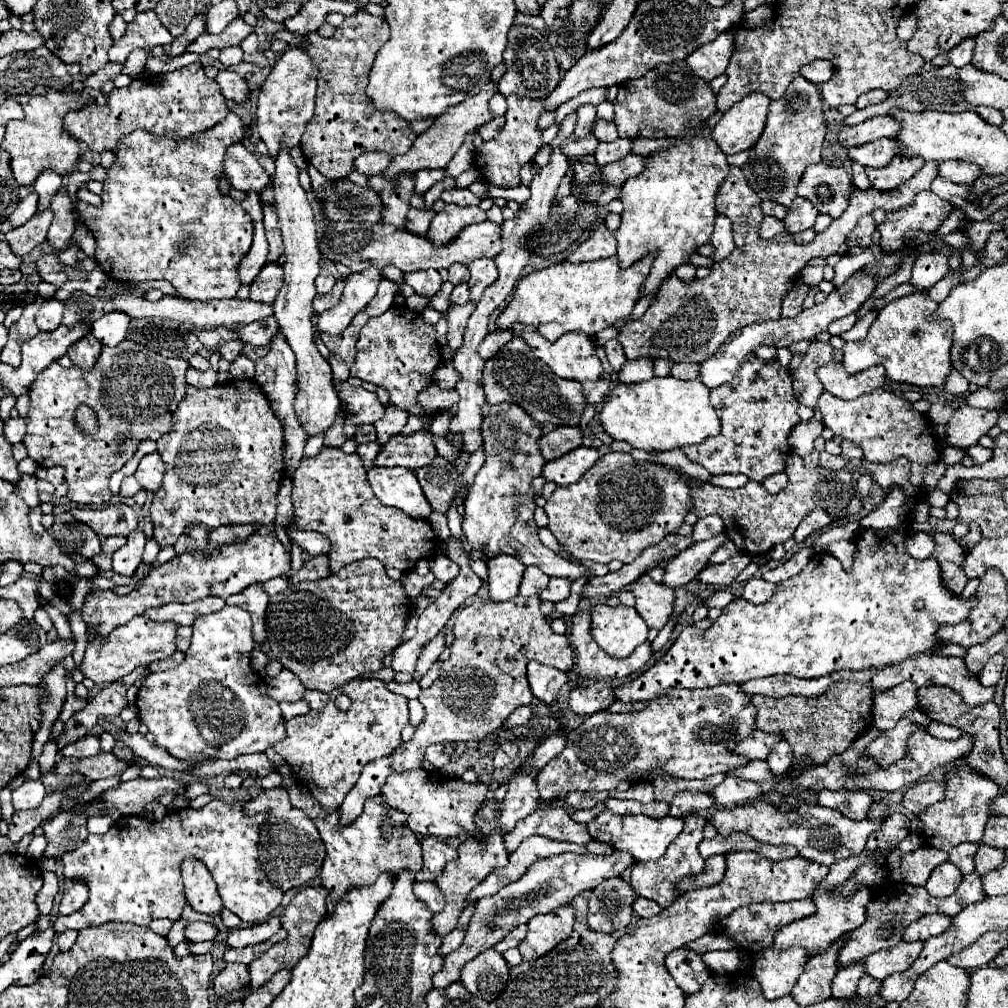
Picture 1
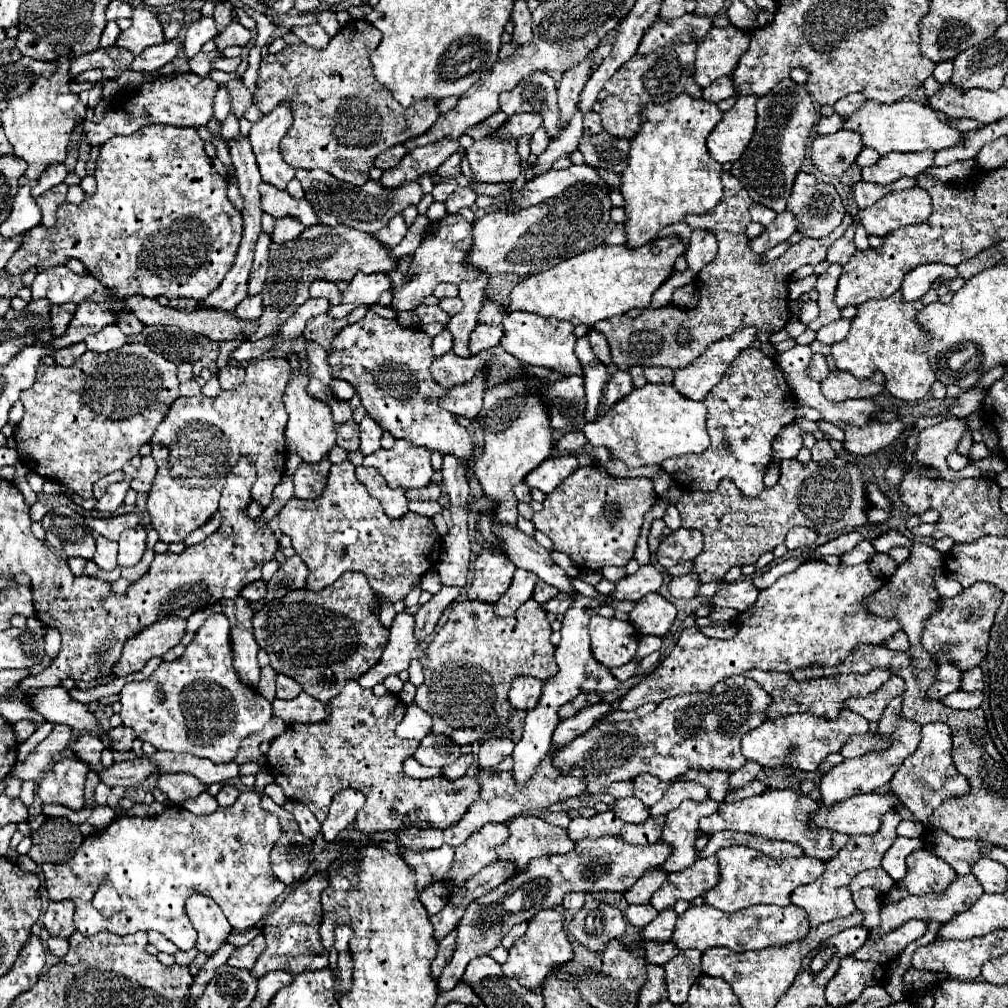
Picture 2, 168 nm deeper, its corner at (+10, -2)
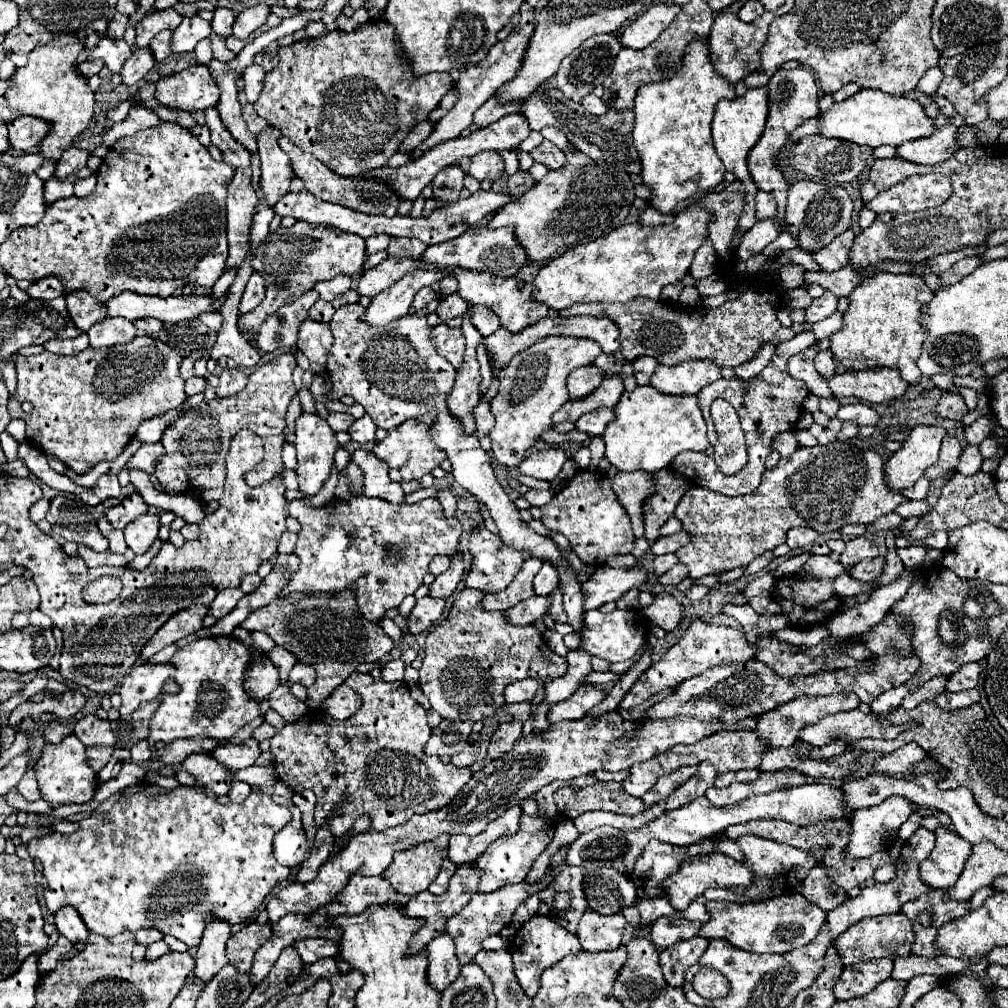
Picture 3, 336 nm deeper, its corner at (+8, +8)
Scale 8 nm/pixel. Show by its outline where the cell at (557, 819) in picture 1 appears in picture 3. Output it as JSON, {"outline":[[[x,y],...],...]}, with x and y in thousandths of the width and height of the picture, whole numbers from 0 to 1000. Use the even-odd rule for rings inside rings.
{"outline":[[[518,809],[516,822],[512,828],[496,830],[484,842],[468,856],[472,862],[478,864],[474,874],[474,886],[488,886],[504,876],[518,876],[528,860],[528,856],[534,852],[534,848],[546,838],[550,830],[550,818],[540,818],[540,814],[534,809]]]}

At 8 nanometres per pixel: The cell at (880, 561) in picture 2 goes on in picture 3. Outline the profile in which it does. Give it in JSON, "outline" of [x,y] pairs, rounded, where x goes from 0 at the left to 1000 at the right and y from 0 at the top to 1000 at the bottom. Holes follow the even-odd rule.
{"outline":[[[865,553],[865,555],[855,555],[853,559],[849,559],[843,564],[843,572],[851,574],[851,576],[867,576],[873,572],[875,564],[877,564],[877,555],[875,553]]]}

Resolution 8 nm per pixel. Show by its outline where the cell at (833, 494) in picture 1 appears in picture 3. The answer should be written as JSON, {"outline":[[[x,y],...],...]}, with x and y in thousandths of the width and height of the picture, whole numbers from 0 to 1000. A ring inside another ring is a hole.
{"outline":[[[827,438],[821,441],[792,443],[784,453],[776,453],[768,465],[758,467],[754,483],[750,485],[750,489],[744,489],[742,493],[718,493],[716,489],[698,483],[685,483],[675,495],[669,511],[677,517],[677,525],[685,529],[687,535],[683,541],[671,547],[671,553],[675,555],[675,559],[683,563],[685,572],[692,574],[698,570],[710,570],[742,561],[746,555],[780,539],[780,527],[786,523],[804,523],[810,529],[823,529],[831,527],[841,519],[861,521],[871,513],[889,507],[891,501],[901,497],[893,489],[881,489],[877,481],[875,461],[877,457],[873,455],[871,449],[863,445],[851,445],[843,439]]]}

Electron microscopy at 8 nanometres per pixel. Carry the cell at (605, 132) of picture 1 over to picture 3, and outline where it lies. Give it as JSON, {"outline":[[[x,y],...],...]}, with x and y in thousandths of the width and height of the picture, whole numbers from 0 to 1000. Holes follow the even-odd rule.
{"outline":[[[581,94],[577,100],[575,100],[575,104],[583,110],[583,112],[587,112],[587,114],[599,114],[601,112],[601,104],[599,104],[599,100],[595,98],[595,96],[591,96],[591,94]]]}

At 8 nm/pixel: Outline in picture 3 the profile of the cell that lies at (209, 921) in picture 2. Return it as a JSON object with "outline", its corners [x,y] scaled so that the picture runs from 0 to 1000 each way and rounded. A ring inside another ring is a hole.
{"outline":[[[206,914],[200,936],[194,943],[194,959],[192,969],[198,975],[208,975],[216,963],[226,955],[224,951],[224,934],[228,930],[228,918],[222,914]]]}

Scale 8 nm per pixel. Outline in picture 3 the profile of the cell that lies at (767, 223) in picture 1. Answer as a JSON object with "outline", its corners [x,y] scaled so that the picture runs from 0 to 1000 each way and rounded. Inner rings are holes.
{"outline":[[[742,88],[740,94],[736,96],[728,96],[728,98],[718,98],[712,102],[710,106],[710,114],[706,120],[706,136],[708,136],[708,146],[710,152],[716,156],[716,162],[720,164],[720,168],[724,172],[728,172],[728,176],[738,184],[738,207],[734,211],[734,221],[732,221],[732,231],[738,233],[740,229],[746,227],[746,223],[751,220],[748,213],[748,195],[752,191],[750,182],[746,180],[746,174],[742,170],[742,152],[744,148],[752,142],[754,134],[760,128],[760,118],[762,118],[762,90],[760,88]]]}

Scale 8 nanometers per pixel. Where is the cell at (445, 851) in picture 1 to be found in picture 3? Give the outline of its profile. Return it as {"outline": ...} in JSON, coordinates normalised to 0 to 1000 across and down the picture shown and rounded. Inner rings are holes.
{"outline":[[[442,830],[415,836],[407,842],[395,844],[389,858],[379,866],[381,872],[399,888],[413,888],[423,884],[437,864],[437,854],[444,848]]]}

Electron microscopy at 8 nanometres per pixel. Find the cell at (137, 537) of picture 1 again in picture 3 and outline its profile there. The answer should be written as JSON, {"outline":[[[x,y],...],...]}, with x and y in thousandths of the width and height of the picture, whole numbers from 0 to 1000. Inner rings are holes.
{"outline":[[[141,511],[141,513],[135,513],[125,525],[123,525],[123,531],[125,531],[125,539],[127,543],[135,549],[135,551],[141,551],[147,547],[147,543],[153,539],[153,535],[157,533],[157,525],[159,525],[159,513],[157,511]]]}

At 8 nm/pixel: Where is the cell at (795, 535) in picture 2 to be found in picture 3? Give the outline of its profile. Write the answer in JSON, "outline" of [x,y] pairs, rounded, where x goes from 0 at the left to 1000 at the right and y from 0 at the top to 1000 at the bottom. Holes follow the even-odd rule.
{"outline":[[[788,523],[782,527],[782,543],[784,545],[796,545],[796,543],[802,543],[806,541],[806,537],[812,533],[810,527],[806,525],[796,525],[796,523]]]}

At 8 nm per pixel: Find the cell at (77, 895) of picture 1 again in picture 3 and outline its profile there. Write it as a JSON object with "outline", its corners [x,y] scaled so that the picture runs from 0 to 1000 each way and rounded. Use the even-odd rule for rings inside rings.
{"outline":[[[71,900],[60,902],[60,906],[56,906],[54,910],[54,916],[60,928],[63,928],[75,939],[75,943],[83,941],[83,938],[87,936],[87,922],[83,922],[83,914]]]}

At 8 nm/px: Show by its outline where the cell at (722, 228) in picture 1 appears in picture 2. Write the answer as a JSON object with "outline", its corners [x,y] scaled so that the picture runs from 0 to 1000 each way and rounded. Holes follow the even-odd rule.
{"outline":[[[688,227],[687,237],[685,237],[685,245],[681,249],[683,265],[688,271],[692,271],[700,261],[704,261],[710,255],[710,251],[712,251],[710,233],[700,227]]]}

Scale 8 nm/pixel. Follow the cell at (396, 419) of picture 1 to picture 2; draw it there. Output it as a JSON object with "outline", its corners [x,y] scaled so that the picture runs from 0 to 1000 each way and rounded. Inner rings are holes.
{"outline":[[[361,414],[357,418],[357,447],[361,451],[367,451],[377,445],[377,434],[379,434],[379,424],[373,420],[369,414]]]}

